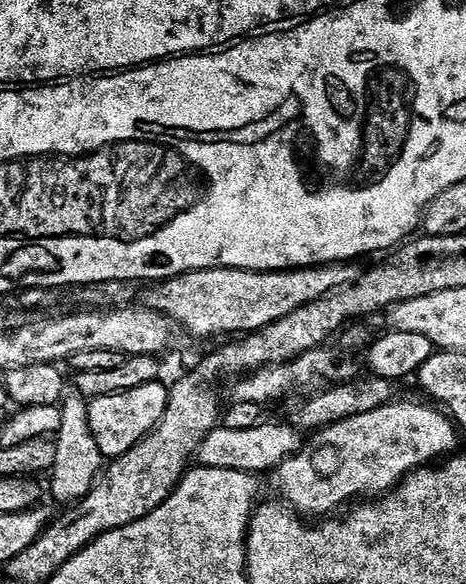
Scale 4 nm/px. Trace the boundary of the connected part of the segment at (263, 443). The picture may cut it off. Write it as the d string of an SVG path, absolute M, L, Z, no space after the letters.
M223 424L216 427L206 436L206 440L196 449L195 461L201 466L210 468L226 468L234 472L263 475L279 468L290 456L294 456L302 445L301 431L290 424L284 426L268 426L261 424L254 428L246 428L243 432L235 428L226 428Z

